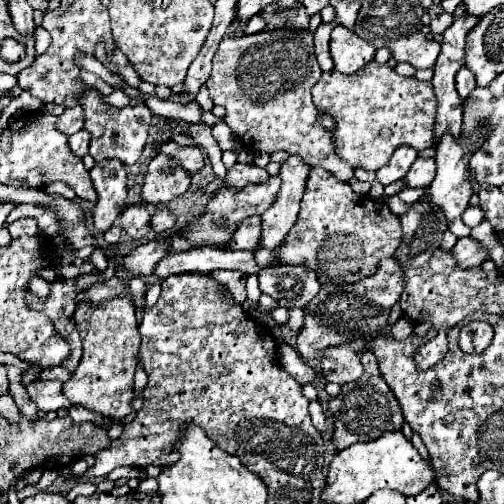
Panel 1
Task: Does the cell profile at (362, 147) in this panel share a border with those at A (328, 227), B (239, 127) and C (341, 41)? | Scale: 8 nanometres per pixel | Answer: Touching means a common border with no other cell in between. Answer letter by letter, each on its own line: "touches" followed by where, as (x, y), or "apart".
A: apart
B: touches (339, 154)
C: touches (356, 71)

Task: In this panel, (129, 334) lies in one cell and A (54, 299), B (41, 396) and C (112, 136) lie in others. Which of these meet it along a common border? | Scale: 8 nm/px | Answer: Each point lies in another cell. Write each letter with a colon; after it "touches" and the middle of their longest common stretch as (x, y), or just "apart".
A: touches (79, 337)
B: touches (65, 396)
C: apart

